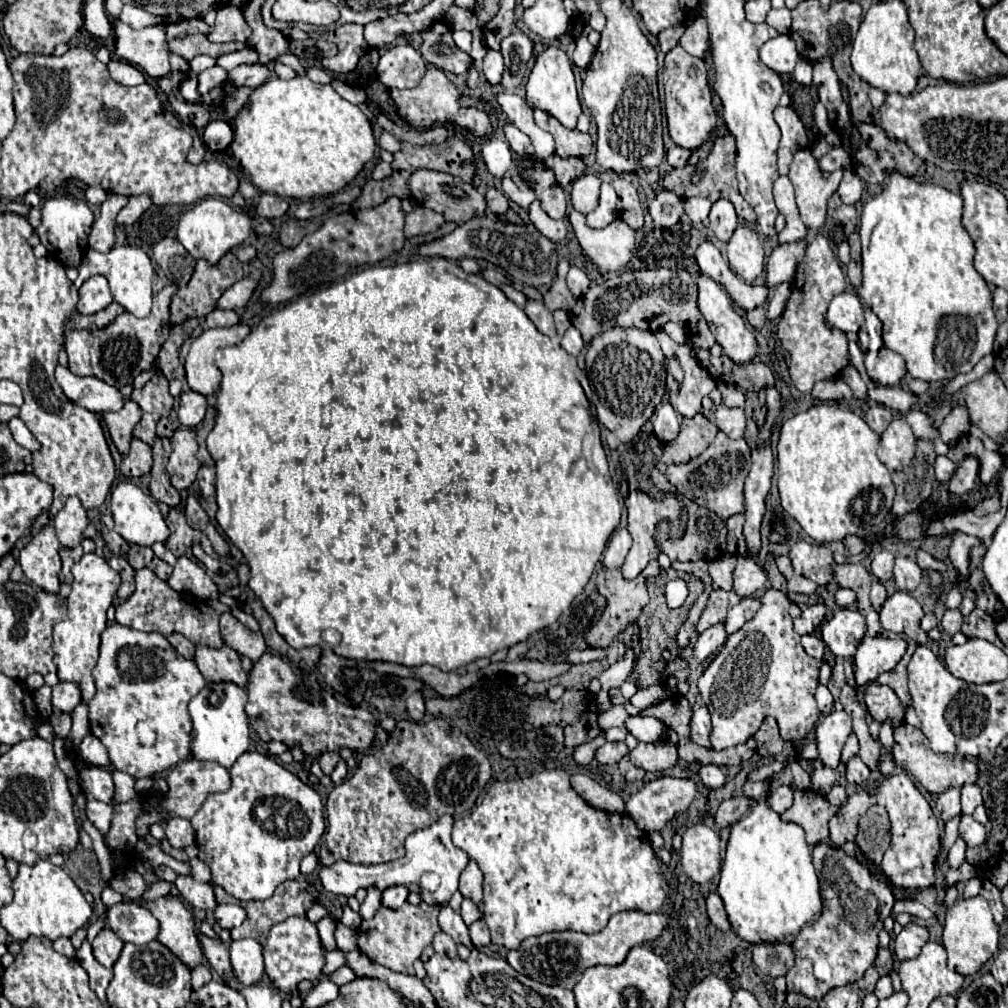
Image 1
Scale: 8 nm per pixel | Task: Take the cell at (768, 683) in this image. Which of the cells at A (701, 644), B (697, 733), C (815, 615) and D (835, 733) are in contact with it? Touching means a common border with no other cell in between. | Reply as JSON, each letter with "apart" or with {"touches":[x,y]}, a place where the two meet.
{"A":{"touches":[720,649]},"B":{"touches":[710,724]},"C":{"touches":[794,629]},"D":{"touches":[815,724]}}

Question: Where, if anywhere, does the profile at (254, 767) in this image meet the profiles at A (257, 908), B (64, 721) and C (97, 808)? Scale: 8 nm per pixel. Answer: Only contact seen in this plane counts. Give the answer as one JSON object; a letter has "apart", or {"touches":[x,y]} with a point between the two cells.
{"A":{"touches":[253,899]},"B":"apart","C":"apart"}

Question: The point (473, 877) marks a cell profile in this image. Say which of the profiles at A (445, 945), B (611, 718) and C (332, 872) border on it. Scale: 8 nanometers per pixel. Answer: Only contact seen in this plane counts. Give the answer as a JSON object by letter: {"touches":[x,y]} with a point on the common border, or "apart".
{"A":"apart","B":"apart","C":{"touches":[461,872]}}

